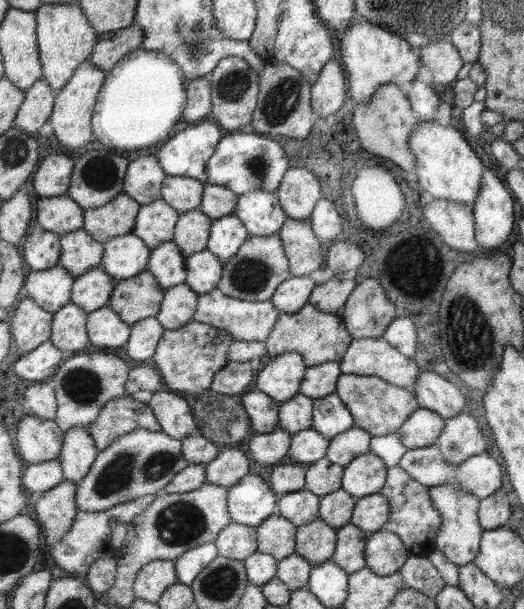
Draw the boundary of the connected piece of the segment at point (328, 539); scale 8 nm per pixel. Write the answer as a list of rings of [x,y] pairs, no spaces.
[[[319,517],[297,527],[297,554],[308,564],[328,561],[336,548],[337,531]]]

